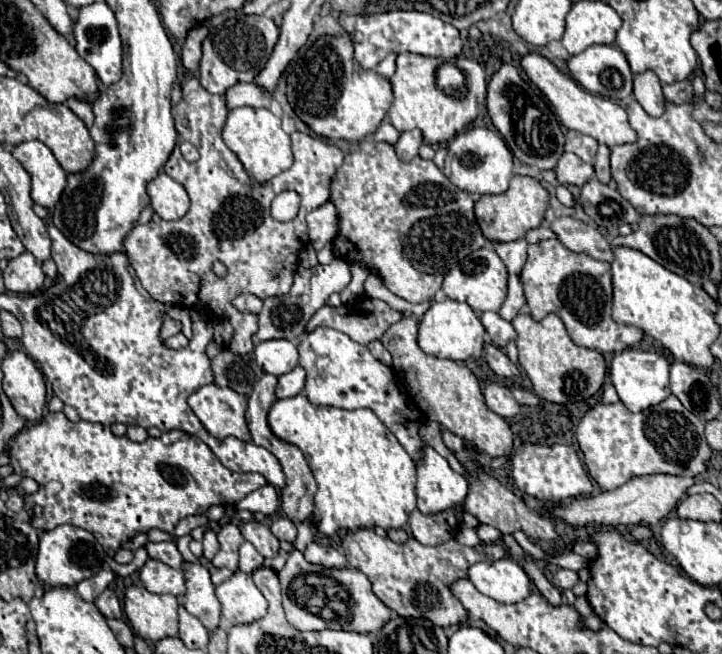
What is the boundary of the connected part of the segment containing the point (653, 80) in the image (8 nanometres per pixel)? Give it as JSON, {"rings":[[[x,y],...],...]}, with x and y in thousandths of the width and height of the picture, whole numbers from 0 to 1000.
{"rings":[[[893,109],[877,118],[877,145],[885,161],[902,176],[916,179],[921,167],[921,151],[916,142],[916,127],[904,109]]]}

